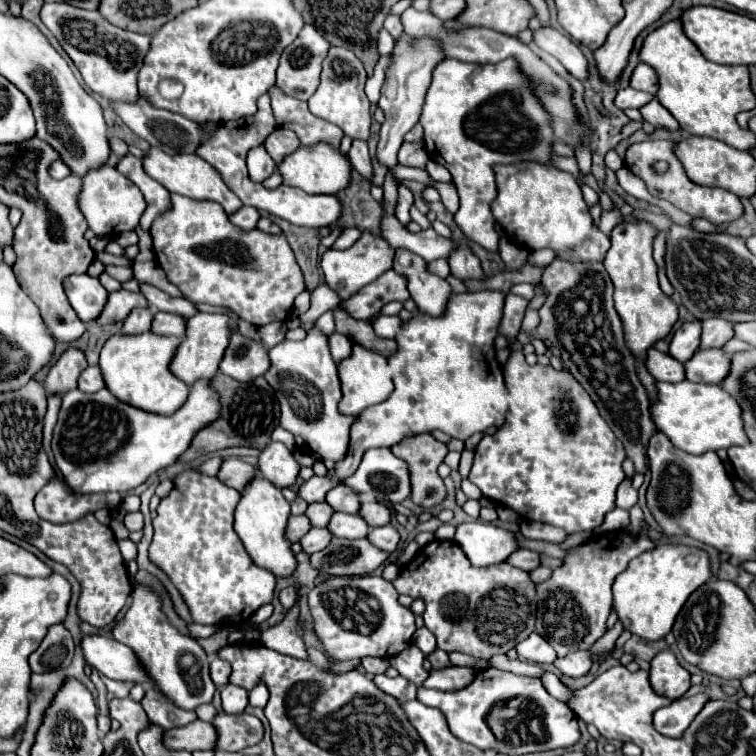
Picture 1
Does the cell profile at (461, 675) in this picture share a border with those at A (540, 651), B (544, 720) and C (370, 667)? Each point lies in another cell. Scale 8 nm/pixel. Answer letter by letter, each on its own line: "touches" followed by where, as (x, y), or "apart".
A: apart
B: touches (445, 690)
C: apart

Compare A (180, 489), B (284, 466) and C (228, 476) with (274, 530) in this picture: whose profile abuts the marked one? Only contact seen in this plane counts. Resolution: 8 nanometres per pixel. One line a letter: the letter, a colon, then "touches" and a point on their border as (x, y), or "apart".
A: touches (244, 546)
B: touches (269, 481)
C: touches (249, 483)

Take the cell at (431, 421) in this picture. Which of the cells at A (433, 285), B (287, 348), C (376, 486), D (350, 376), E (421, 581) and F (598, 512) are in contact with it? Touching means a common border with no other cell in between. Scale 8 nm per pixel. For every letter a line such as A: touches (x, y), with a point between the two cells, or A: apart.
A: touches (435, 315)
B: touches (348, 441)
C: touches (362, 458)
D: touches (389, 395)
E: apart
F: touches (507, 395)

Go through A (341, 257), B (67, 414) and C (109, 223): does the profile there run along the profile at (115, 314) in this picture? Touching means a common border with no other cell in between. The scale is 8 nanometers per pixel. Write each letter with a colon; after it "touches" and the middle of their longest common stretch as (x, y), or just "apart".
A: apart
B: apart
C: apart

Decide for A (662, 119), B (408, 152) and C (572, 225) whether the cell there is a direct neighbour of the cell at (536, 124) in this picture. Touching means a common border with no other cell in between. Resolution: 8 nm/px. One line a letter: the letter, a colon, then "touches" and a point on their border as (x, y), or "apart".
A: apart
B: touches (424, 140)
C: touches (495, 181)

